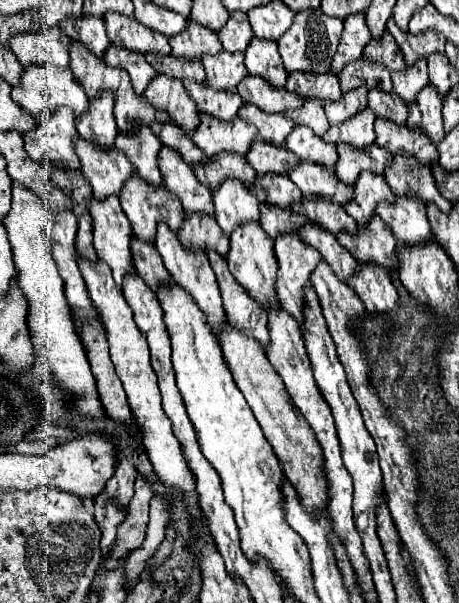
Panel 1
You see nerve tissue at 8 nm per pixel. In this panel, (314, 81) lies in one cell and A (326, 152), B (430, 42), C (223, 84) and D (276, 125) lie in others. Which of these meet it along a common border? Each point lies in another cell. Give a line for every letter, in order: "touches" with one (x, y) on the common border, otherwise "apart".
A: apart
B: apart
C: apart
D: apart

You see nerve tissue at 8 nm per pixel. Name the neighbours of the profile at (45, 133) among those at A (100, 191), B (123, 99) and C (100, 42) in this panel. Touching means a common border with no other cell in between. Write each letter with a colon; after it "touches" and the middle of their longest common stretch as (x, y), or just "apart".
A: touches (77, 154)
B: apart
C: apart

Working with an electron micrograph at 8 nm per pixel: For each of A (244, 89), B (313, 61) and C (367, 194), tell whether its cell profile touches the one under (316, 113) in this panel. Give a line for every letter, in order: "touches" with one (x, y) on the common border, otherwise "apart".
A: touches (295, 109)
B: apart
C: apart

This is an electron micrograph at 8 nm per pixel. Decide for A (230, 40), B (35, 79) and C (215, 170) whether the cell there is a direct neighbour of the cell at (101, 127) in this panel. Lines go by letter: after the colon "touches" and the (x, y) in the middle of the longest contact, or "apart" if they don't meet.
A: apart
B: touches (86, 110)
C: apart

